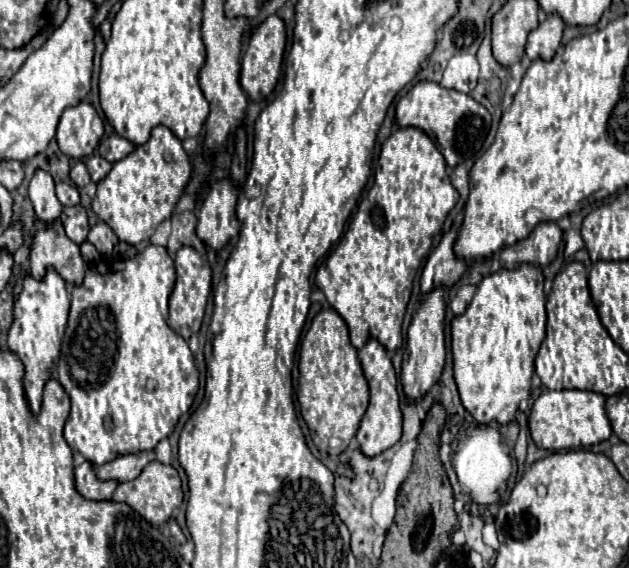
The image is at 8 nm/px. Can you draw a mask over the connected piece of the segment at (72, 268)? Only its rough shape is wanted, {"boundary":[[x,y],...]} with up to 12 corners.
{"boundary":[[34,220],[30,274],[80,284],[86,264],[62,222]]}

